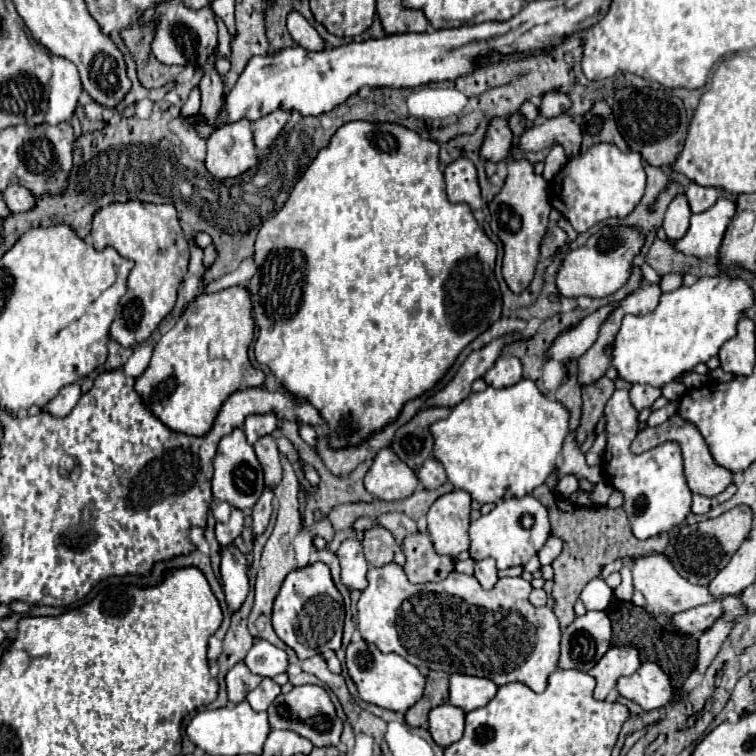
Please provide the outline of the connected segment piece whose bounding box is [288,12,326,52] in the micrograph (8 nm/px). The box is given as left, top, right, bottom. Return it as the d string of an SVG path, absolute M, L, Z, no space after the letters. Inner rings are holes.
M290 12L290 16L288 16L288 32L294 38L294 42L298 46L306 48L306 50L320 52L320 50L326 48L326 42L320 38L320 34L298 12Z

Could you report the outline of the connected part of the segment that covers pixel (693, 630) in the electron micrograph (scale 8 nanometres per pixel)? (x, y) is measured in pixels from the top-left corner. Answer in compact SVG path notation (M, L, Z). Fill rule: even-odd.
M714 600L710 604L680 612L678 616L674 616L674 626L684 634L698 636L700 632L708 630L720 616L722 616L722 600Z

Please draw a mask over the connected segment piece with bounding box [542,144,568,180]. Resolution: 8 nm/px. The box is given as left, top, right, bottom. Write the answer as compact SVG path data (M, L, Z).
M554 144L552 146L552 150L550 150L550 154L546 156L546 168L544 168L544 178L546 180L552 180L554 178L554 174L566 164L566 154L564 154L564 148L560 146L560 144Z

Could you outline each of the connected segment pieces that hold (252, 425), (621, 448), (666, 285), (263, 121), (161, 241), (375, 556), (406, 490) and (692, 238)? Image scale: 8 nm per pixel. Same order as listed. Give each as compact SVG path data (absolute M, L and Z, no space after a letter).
M264 414L264 416L248 416L244 424L244 432L248 436L248 442L254 444L258 438L272 434L278 428L278 418L274 414Z
M616 390L604 408L606 418L606 448L602 456L602 468L606 482L612 484L624 496L624 510L628 514L632 532L636 538L646 540L682 524L690 514L692 492L684 478L682 450L678 442L664 442L644 454L632 454L630 442L634 440L638 410L628 398L628 390Z
M666 274L666 276L662 276L662 282L660 282L662 292L672 292L672 290L676 290L680 286L682 286L682 276L678 276L678 274Z
M276 110L276 112L270 112L270 114L254 120L252 122L252 132L254 132L256 148L266 150L276 140L276 136L280 134L280 130L288 122L288 118L290 118L290 112Z
M140 200L100 208L92 222L92 242L96 250L112 246L120 256L136 264L110 326L110 338L130 348L142 344L174 308L178 286L188 270L190 248L176 218L176 208L170 204L144 204Z
M376 526L372 530L366 530L362 544L364 544L364 556L370 566L382 568L392 562L396 544L394 544L394 538L390 536L390 532L386 532L386 528Z
M384 448L374 458L364 486L378 500L404 500L418 488L418 478L392 448Z
M720 198L712 208L700 214L692 214L690 228L678 244L674 244L676 250L682 254L690 254L696 258L708 258L716 260L718 258L718 248L724 238L724 232L728 224L732 222L736 214L736 204L728 198Z

